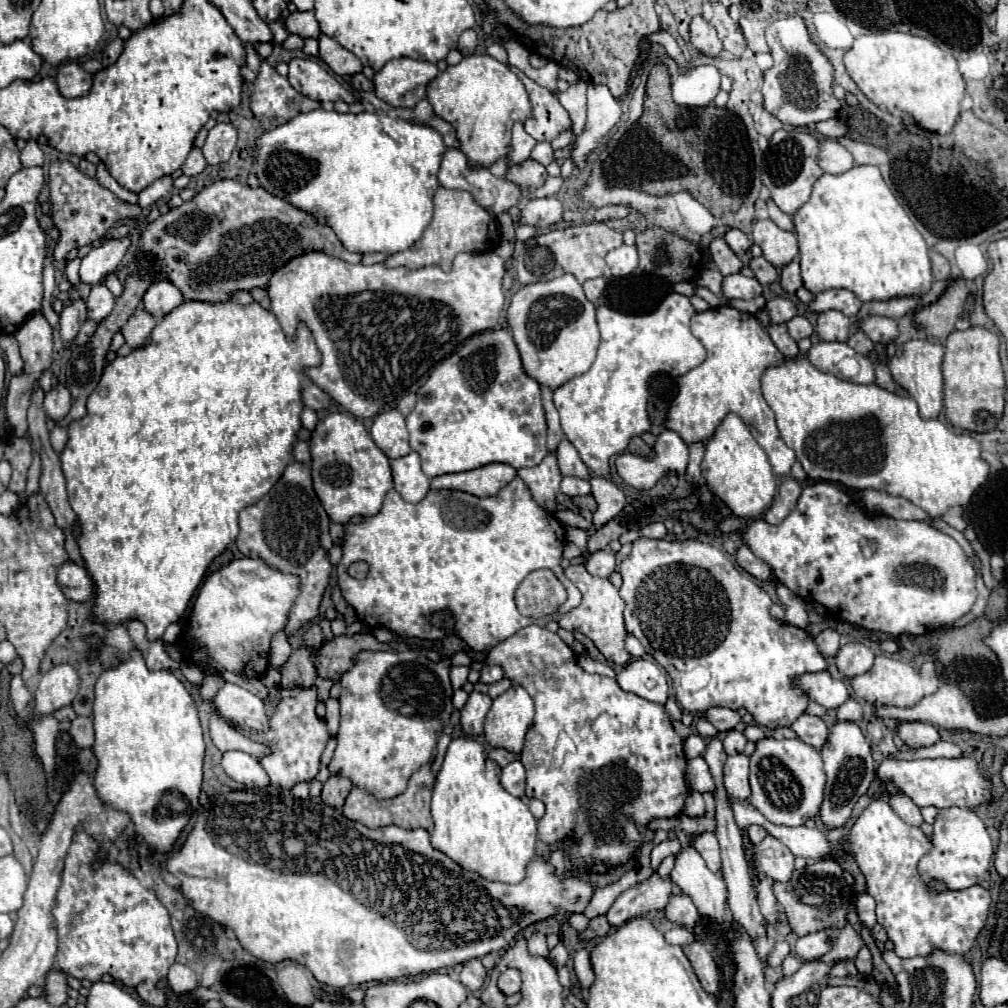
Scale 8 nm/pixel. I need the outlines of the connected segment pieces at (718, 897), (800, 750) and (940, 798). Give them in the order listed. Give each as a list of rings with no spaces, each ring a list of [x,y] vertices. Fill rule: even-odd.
[[[676,833],[676,837],[682,849],[670,873],[670,879],[694,901],[700,917],[722,923],[726,913],[726,883],[706,867],[688,835]]]
[[[764,737],[756,741],[756,749],[750,755],[750,803],[774,825],[798,827],[806,819],[818,815],[824,799],[826,775],[822,769],[822,757],[802,739],[774,739]]]
[[[960,757],[960,759],[884,759],[878,769],[876,769],[876,779],[874,779],[874,791],[872,797],[880,799],[880,797],[888,797],[888,789],[886,785],[894,783],[898,793],[910,797],[918,807],[976,807],[980,803],[984,803],[990,795],[990,781],[988,777],[984,777],[978,771],[978,765],[974,759],[968,757]]]

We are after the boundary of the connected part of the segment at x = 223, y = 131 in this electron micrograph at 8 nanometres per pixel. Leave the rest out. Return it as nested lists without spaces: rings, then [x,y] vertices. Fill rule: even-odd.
[[[216,123],[208,131],[202,155],[208,165],[218,165],[228,161],[234,145],[236,145],[236,129],[230,123]]]

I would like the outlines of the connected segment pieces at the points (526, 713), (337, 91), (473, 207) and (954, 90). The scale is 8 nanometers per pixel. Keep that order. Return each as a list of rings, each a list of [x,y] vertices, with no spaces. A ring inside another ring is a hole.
[[[510,687],[494,699],[486,723],[484,739],[490,747],[502,747],[510,753],[520,753],[524,735],[532,725],[534,701],[522,687]]]
[[[292,59],[288,67],[290,67],[288,81],[300,95],[310,97],[318,103],[328,103],[338,99],[346,103],[356,101],[356,97],[320,63],[312,59]]]
[[[438,187],[434,193],[434,217],[430,225],[424,229],[422,237],[406,251],[390,255],[384,265],[386,267],[408,267],[420,269],[428,265],[438,265],[446,271],[452,267],[452,259],[464,251],[492,251],[500,245],[500,233],[496,227],[496,217],[488,213],[484,207],[476,203],[476,199],[468,191],[456,191]]]
[[[900,31],[868,33],[858,37],[852,49],[846,51],[844,65],[860,91],[880,109],[896,107],[906,111],[926,131],[940,135],[952,131],[966,91],[964,79],[956,59],[930,39]]]

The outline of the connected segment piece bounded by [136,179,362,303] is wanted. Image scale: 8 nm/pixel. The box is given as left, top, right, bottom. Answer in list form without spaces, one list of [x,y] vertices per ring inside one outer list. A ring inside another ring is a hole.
[[[222,179],[198,191],[194,199],[184,201],[180,207],[170,209],[166,215],[160,215],[156,221],[148,223],[140,233],[136,265],[144,279],[152,279],[150,271],[154,269],[158,271],[154,279],[164,277],[172,281],[180,289],[184,301],[224,303],[236,291],[252,291],[256,287],[266,289],[274,271],[282,269],[290,259],[310,251],[322,251],[348,263],[360,263],[362,259],[362,255],[346,251],[330,227],[320,225],[308,213],[294,209],[288,201],[266,193],[262,187],[252,189],[238,181]]]

